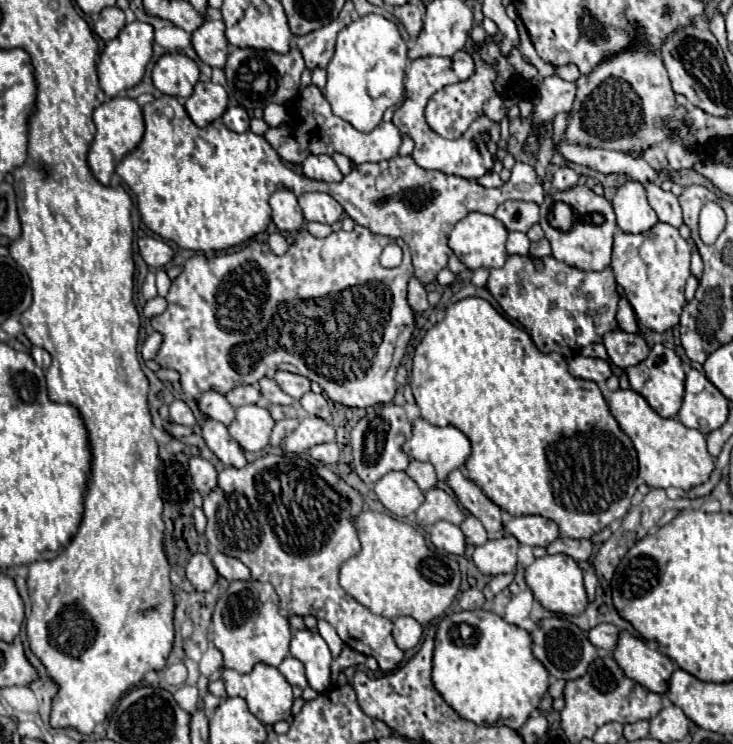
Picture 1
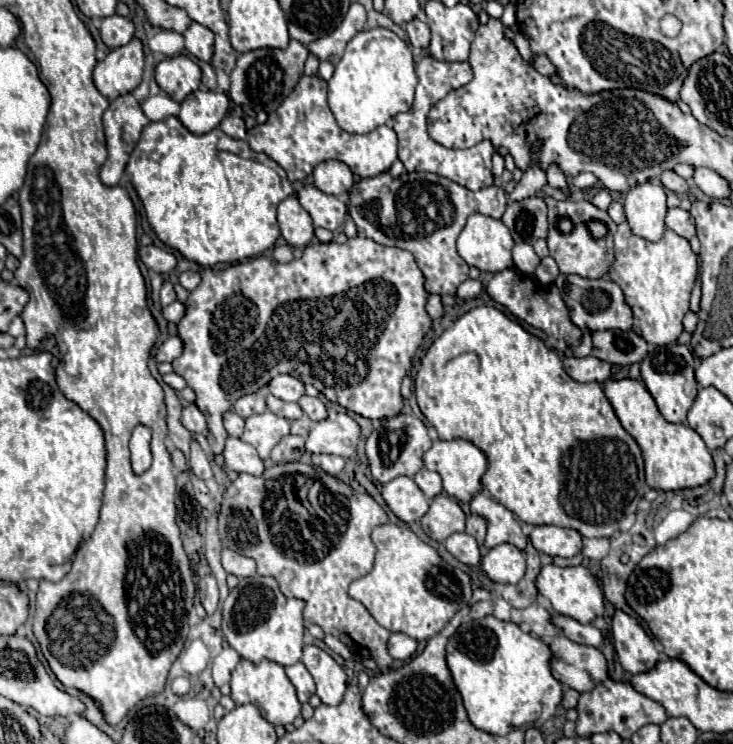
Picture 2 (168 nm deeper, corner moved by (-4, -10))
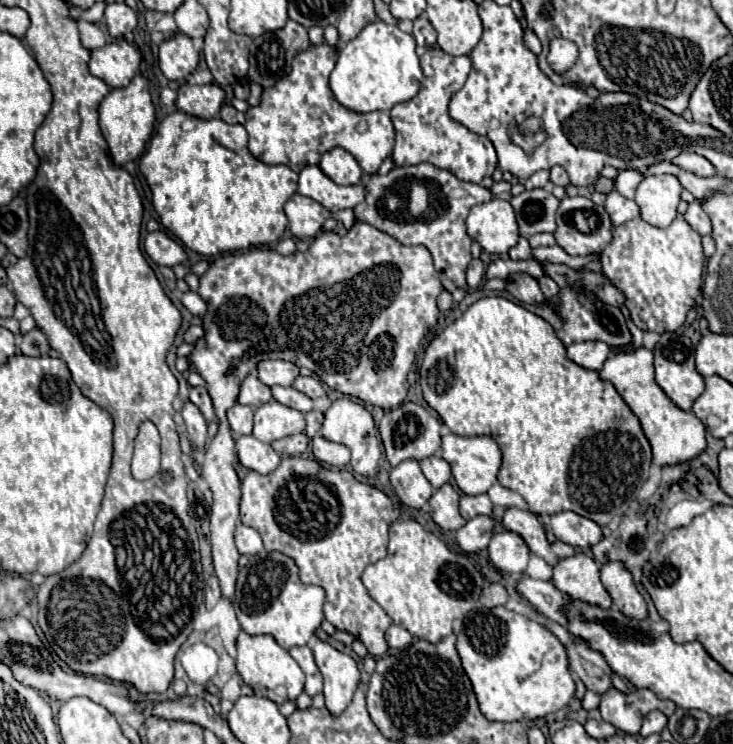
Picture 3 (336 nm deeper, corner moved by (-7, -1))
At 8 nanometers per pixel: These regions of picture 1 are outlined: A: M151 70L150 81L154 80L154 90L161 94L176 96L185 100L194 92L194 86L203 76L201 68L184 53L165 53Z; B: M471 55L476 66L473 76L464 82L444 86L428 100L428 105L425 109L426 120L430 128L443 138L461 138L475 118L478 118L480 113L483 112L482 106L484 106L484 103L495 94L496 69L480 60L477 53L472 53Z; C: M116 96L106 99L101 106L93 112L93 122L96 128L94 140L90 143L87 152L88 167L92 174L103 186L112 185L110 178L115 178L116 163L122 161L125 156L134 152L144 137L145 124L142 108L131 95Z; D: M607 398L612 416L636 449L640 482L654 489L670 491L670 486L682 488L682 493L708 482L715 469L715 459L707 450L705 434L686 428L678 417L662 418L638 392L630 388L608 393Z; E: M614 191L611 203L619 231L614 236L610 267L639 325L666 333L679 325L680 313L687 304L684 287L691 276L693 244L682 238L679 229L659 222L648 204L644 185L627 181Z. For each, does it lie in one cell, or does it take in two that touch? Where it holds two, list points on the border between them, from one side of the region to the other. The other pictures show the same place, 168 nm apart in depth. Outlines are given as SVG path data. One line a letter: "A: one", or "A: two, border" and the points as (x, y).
A: one
B: one
C: one
D: one
E: two, border (658, 220), (654, 225), (639, 233), (619, 231)

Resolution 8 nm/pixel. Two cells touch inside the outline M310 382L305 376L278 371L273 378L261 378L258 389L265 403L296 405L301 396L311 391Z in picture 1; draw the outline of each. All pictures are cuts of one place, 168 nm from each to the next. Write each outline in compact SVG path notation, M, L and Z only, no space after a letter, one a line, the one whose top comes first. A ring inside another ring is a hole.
M278 371L273 376L273 379L296 403L301 399L301 396L311 391L311 380L308 380L305 376L292 374L292 372Z
M261 378L259 380L258 389L260 394L262 394L262 400L265 403L272 403L276 405L297 404L290 395L286 394L286 392L278 386L273 378Z

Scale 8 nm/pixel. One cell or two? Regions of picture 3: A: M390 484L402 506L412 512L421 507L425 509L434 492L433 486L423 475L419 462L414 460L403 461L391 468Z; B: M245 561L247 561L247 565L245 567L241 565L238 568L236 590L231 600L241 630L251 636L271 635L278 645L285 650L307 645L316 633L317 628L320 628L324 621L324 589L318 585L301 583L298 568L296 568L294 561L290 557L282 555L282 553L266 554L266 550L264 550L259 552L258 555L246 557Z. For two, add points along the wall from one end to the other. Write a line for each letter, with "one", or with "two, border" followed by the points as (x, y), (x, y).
A: one
B: one

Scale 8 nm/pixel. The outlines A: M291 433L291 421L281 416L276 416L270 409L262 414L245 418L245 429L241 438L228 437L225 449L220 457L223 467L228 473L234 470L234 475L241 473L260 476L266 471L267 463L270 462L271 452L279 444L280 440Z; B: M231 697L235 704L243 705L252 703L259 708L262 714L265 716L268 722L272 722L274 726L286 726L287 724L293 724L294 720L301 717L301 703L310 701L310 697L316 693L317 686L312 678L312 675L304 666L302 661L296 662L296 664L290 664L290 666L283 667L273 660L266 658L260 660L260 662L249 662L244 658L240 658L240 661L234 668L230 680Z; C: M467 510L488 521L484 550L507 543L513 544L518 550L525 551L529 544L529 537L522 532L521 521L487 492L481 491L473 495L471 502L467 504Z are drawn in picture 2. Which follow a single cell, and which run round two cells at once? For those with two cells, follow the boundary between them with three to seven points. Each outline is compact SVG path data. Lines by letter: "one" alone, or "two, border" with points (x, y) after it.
A: two, border (241, 438), (249, 443), (266, 463)
B: two, border (285, 667), (285, 673), (295, 688), (297, 699), (301, 702)
C: one

